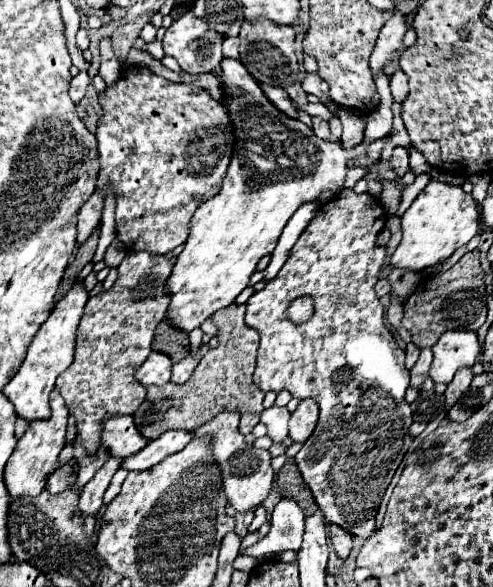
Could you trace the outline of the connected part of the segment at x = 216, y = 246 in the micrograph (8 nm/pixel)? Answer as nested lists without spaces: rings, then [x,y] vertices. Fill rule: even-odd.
[[[223,59],[223,91],[225,107],[235,119],[235,151],[223,181],[221,191],[207,199],[189,223],[189,239],[175,261],[173,273],[167,279],[167,295],[171,297],[165,319],[179,331],[191,333],[201,327],[215,311],[233,305],[235,297],[249,285],[251,275],[263,255],[273,253],[283,227],[291,215],[305,203],[315,201],[319,193],[343,189],[347,161],[367,151],[367,145],[385,137],[391,131],[391,91],[389,75],[375,75],[375,85],[381,95],[381,105],[367,117],[365,139],[355,149],[343,149],[341,143],[317,139],[313,131],[279,113],[257,81],[247,73],[239,59]]]

